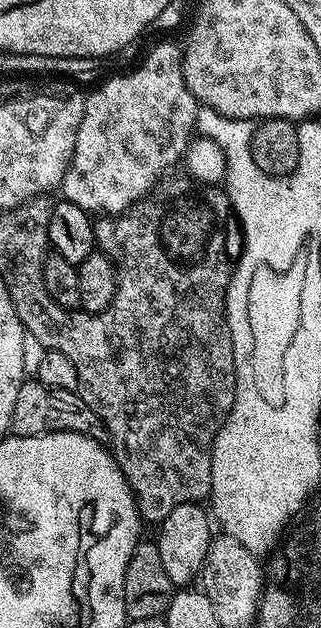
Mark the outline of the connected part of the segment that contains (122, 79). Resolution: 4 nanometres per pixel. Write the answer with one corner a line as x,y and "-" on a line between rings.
157,44
136,71
105,80
92,95
84,98
83,104
85,113
77,129
77,145
73,145
71,164
61,184
62,198
95,217
122,215
151,194
161,176
167,173
162,171
169,170
186,156
187,144
193,138
197,101
185,83
180,44

